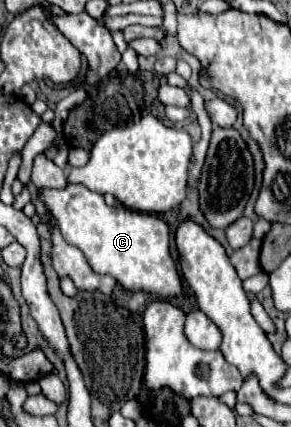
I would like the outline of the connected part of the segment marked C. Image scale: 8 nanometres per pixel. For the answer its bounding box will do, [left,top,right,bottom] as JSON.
[39,183,181,297]

